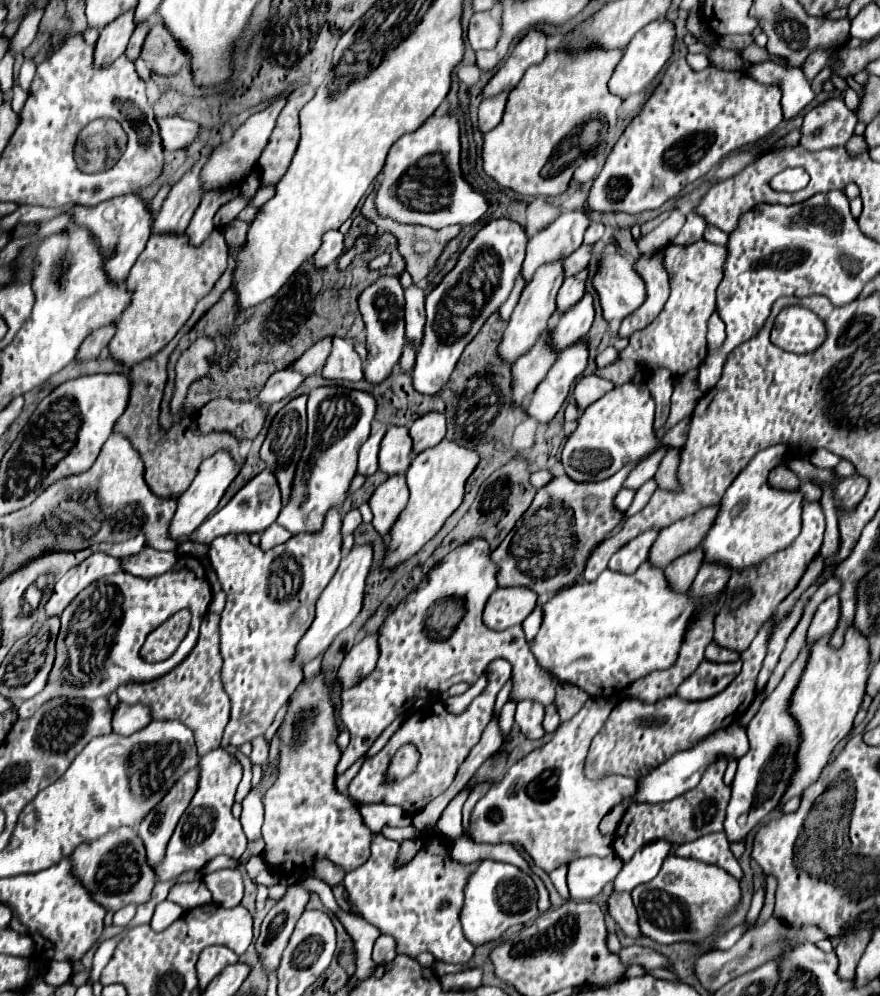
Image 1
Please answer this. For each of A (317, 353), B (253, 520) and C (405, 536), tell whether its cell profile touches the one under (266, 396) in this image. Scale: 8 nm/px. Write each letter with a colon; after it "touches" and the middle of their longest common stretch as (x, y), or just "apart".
A: touches (296, 371)
B: apart
C: apart

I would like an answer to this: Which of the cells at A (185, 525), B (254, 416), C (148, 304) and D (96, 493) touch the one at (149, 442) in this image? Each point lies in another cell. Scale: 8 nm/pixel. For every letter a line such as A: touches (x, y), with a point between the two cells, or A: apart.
A: touches (206, 459)
B: touches (217, 431)
C: touches (184, 323)
D: touches (143, 467)

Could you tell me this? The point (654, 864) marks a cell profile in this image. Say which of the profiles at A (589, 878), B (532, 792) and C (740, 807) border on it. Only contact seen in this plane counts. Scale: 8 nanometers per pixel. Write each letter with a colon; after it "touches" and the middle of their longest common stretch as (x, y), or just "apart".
A: touches (619, 871)
B: apart
C: apart

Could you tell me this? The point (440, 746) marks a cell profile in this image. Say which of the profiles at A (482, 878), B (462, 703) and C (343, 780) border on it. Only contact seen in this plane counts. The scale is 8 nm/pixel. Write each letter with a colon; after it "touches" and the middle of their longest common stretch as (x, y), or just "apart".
A: apart
B: touches (471, 700)
C: touches (355, 775)

